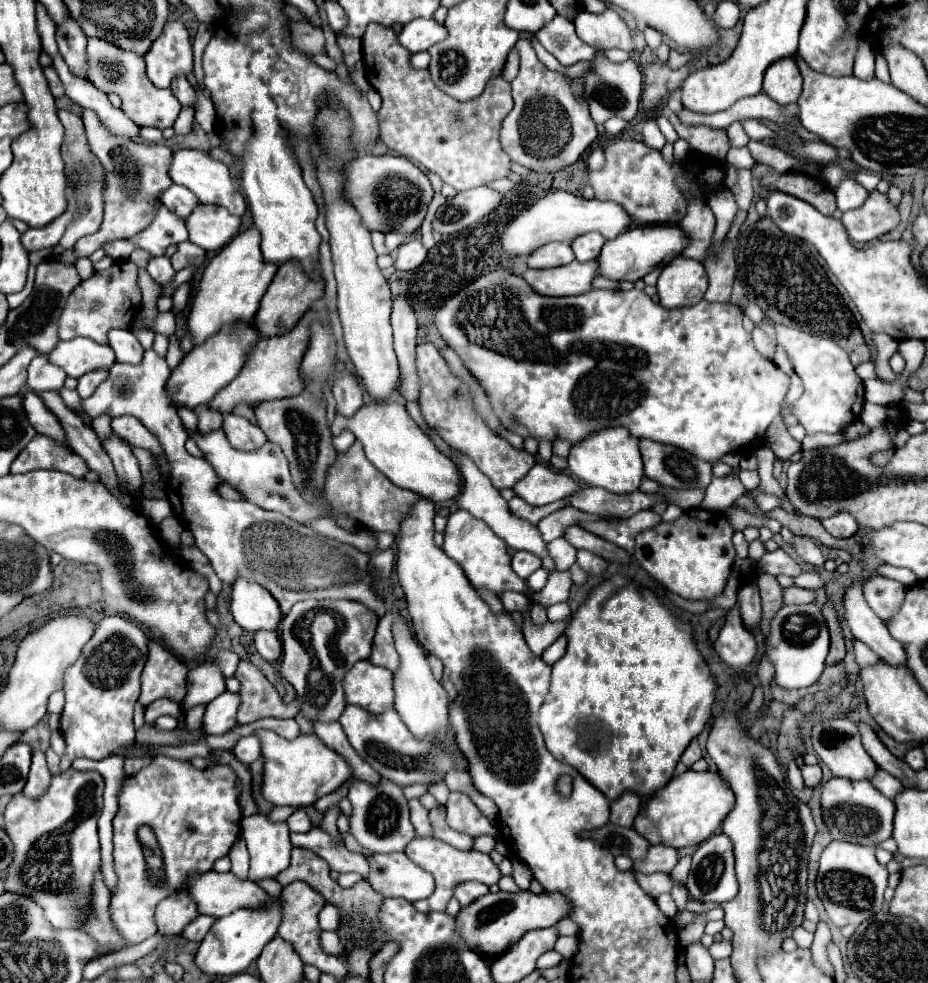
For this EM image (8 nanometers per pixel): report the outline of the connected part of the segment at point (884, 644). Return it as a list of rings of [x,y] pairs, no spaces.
[[[852,586],[846,592],[844,606],[846,622],[860,642],[872,648],[890,666],[906,666],[906,652],[902,644],[890,636],[888,626],[870,610],[860,586]]]

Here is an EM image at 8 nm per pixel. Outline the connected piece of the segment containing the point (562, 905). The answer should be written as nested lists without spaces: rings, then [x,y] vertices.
[[[498,892],[486,894],[468,906],[462,906],[456,914],[456,932],[472,952],[484,956],[502,956],[514,946],[526,932],[540,930],[556,924],[568,914],[568,902],[560,894],[532,894],[532,892]]]

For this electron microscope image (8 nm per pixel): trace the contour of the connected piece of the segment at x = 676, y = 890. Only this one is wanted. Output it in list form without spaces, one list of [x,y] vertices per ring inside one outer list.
[[[672,878],[672,898],[676,900],[676,904],[678,904],[678,910],[683,911],[684,910],[684,904],[686,904],[686,900],[688,900],[688,890],[686,890],[686,886],[682,884],[682,882],[678,882],[678,880],[674,880]]]

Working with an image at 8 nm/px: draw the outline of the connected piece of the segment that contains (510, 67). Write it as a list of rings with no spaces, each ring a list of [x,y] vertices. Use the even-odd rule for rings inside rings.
[[[513,49],[507,58],[506,66],[504,66],[504,72],[502,72],[502,76],[504,76],[505,80],[508,80],[508,82],[512,82],[514,78],[518,74],[519,70],[519,56],[516,53],[515,49]]]

